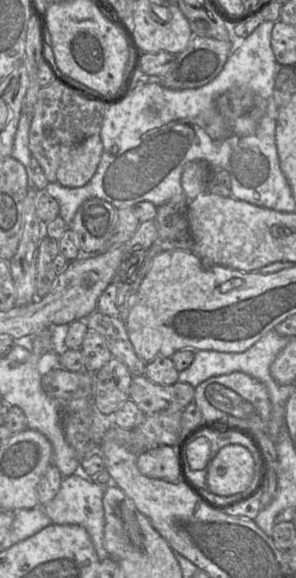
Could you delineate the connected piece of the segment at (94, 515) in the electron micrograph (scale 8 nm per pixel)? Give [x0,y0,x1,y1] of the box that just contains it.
[40,473,109,560]

